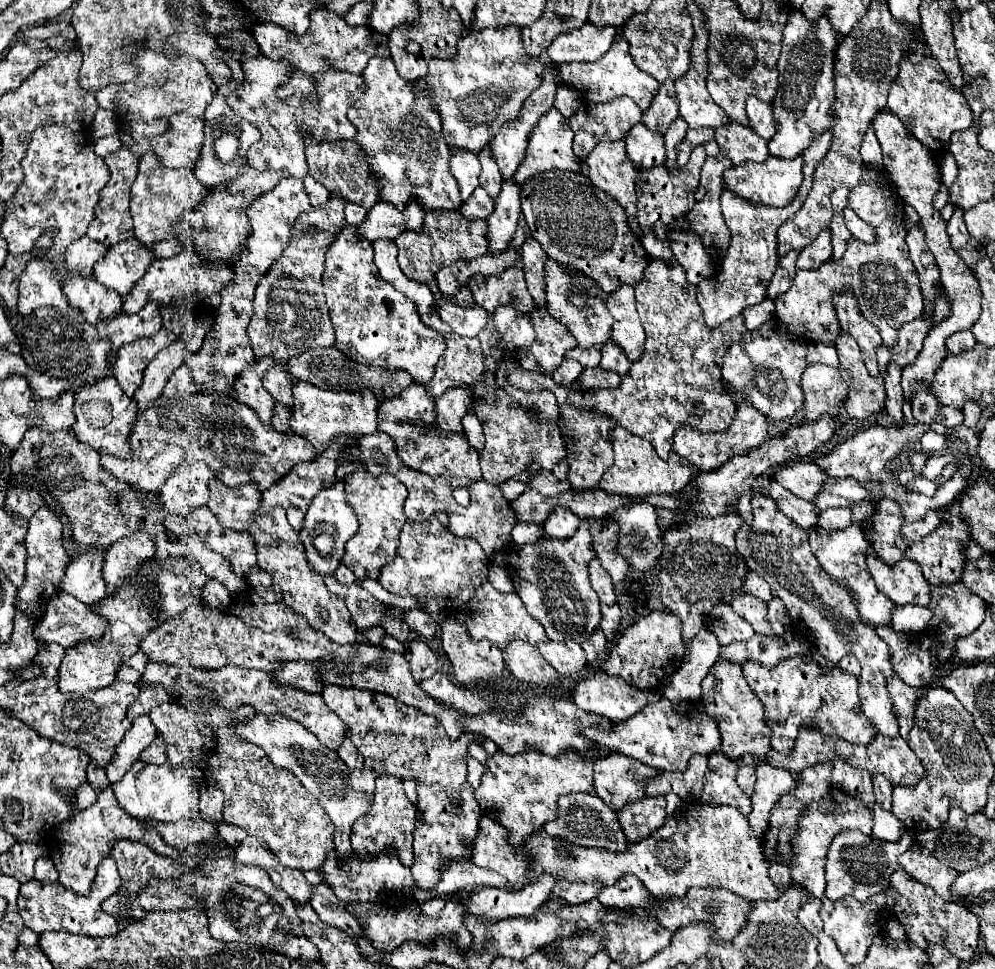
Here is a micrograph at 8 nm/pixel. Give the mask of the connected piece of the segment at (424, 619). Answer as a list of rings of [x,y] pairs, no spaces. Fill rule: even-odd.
[[[414,607],[410,611],[404,611],[402,621],[412,629],[412,633],[416,637],[422,639],[432,639],[436,635],[436,625],[428,625],[428,621],[432,621],[432,617],[428,615],[428,611],[424,607]]]

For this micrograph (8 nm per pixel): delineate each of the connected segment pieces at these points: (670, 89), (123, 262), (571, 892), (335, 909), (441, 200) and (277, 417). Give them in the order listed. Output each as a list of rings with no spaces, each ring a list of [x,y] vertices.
[[[664,81],[654,97],[654,101],[650,103],[650,107],[644,111],[642,123],[650,129],[658,129],[662,133],[666,133],[666,129],[670,127],[670,123],[678,117],[678,99],[676,99],[676,91],[674,91],[674,81]]]
[[[138,239],[122,241],[112,245],[108,253],[94,263],[94,277],[106,289],[114,289],[124,297],[146,273],[150,261],[154,261],[154,255]]]
[[[558,881],[554,885],[554,891],[550,891],[550,897],[558,897],[560,901],[566,901],[566,905],[580,905],[590,899],[594,899],[600,891],[600,883],[570,883],[570,881]]]
[[[326,883],[314,885],[314,897],[310,897],[310,905],[324,923],[338,927],[352,937],[358,937],[362,933],[362,927],[356,917],[344,909],[346,903],[338,901]]]
[[[372,57],[368,61],[368,67],[362,71],[362,77],[366,83],[366,91],[356,101],[356,105],[348,109],[348,119],[356,127],[354,141],[366,151],[368,167],[376,175],[380,201],[386,201],[398,209],[404,209],[408,203],[416,201],[422,205],[424,211],[428,209],[430,211],[436,211],[436,209],[456,211],[458,205],[462,205],[460,189],[458,189],[456,177],[452,177],[450,167],[448,167],[450,149],[444,143],[442,119],[440,119],[440,113],[434,109],[434,101],[430,99],[430,89],[418,91],[416,81],[408,81],[400,77],[392,59]]]
[[[276,401],[274,417],[272,417],[274,429],[278,429],[280,433],[288,433],[288,419],[290,419],[290,409],[286,405],[282,405],[280,401]]]

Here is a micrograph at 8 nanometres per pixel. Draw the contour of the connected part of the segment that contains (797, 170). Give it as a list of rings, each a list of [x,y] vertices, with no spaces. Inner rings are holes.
[[[768,157],[762,163],[744,161],[742,165],[730,167],[722,173],[724,189],[732,191],[734,195],[752,201],[756,205],[772,205],[772,207],[786,207],[798,193],[798,187],[802,183],[802,157],[796,157],[792,161],[780,159],[780,157]]]

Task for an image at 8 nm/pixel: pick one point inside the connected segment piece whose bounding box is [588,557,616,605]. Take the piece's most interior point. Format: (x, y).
(600, 580)

